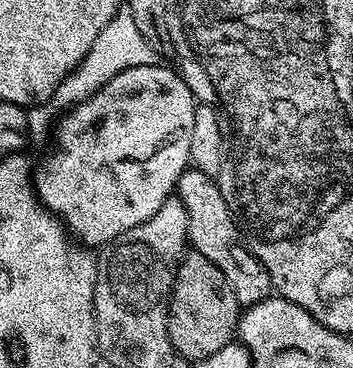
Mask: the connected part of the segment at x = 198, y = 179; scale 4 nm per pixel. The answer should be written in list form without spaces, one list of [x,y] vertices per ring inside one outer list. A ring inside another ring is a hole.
[[[185,169],[180,174],[180,180],[176,182],[175,194],[186,209],[186,217],[188,218],[188,242],[191,250],[202,253],[202,257],[206,257],[206,261],[214,261],[214,265],[218,265],[218,269],[222,269],[222,277],[226,277],[226,281],[230,281],[230,289],[234,289],[234,297],[238,297],[241,308],[252,307],[273,294],[272,278],[259,257],[244,242],[237,216],[230,206],[229,200],[228,203],[224,200],[224,195],[215,182],[217,180],[213,176],[195,169]]]

